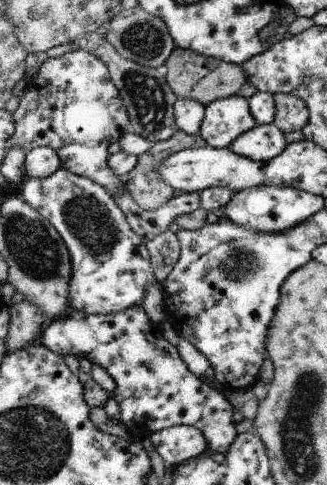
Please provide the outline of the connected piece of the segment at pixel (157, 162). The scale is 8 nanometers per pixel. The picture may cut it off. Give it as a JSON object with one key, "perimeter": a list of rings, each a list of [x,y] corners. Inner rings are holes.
{"perimeter":[[[177,129],[172,136],[165,141],[155,142],[144,155],[137,157],[137,167],[125,177],[126,188],[130,192],[130,196],[138,202],[140,208],[144,210],[154,210],[161,207],[162,204],[168,203],[172,199],[172,184],[166,184],[166,180],[162,180],[159,175],[159,168],[162,164],[166,164],[166,160],[170,160],[170,156],[174,156],[177,152],[182,152],[187,148],[199,148],[208,145],[208,141],[200,134],[189,134]]]}

